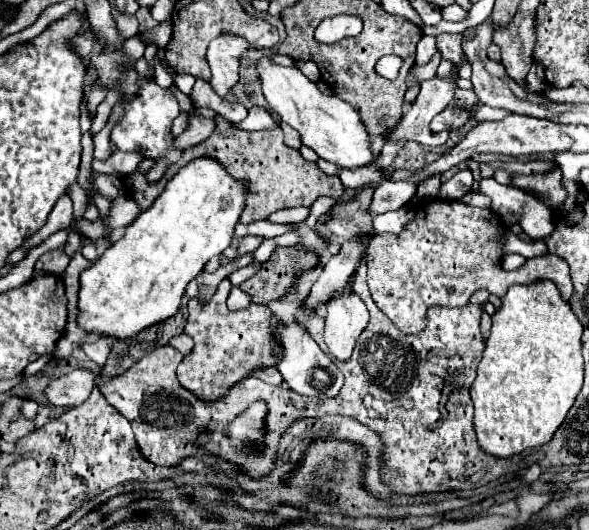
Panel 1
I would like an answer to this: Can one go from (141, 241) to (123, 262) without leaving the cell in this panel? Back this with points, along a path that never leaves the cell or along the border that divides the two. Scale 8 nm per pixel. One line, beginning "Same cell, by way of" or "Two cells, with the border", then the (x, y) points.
Same cell, by way of (135, 254)

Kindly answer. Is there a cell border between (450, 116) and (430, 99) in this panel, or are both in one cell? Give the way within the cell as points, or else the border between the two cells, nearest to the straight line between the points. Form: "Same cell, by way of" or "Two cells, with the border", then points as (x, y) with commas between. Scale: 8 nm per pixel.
Two cells, with the border (449, 132), (444, 130), (440, 133), (435, 133), (430, 128), (430, 124), (433, 117), (436, 117), (445, 107), (452, 104)

